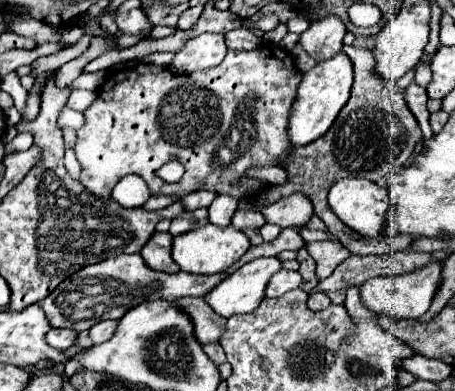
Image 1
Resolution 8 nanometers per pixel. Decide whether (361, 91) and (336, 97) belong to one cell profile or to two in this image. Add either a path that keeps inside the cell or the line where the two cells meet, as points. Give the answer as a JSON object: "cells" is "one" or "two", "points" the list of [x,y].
{"cells":"two","points":[[324,135],[332,127],[340,110],[342,110],[347,99],[350,97],[354,73],[352,61],[346,55]]}

